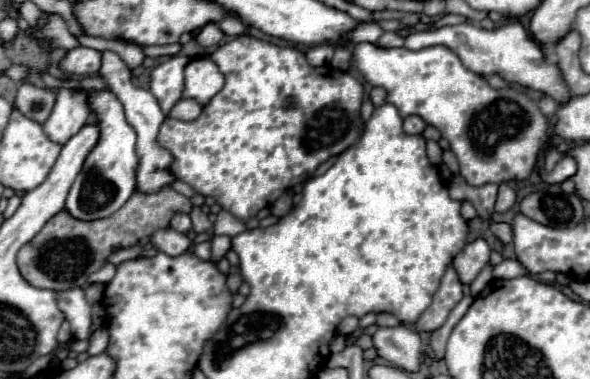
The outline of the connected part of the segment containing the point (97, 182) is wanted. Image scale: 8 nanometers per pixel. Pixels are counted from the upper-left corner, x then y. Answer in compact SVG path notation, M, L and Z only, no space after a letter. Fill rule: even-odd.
M110 88L102 90L86 90L88 106L96 116L96 124L100 128L100 138L94 150L90 150L80 174L76 176L68 198L66 210L80 220L100 220L114 214L136 190L136 132L124 118L124 108L116 94Z

